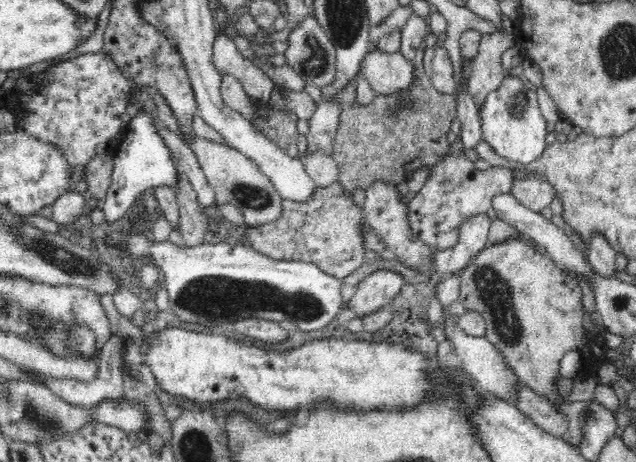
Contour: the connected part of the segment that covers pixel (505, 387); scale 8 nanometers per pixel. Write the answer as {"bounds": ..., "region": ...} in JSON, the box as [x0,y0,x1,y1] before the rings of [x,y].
{"bounds":[443,308,521,403],"region":[[[447,308],[444,309],[445,325],[443,325],[445,337],[450,341],[455,353],[465,366],[464,371],[473,381],[473,387],[481,392],[489,392],[497,398],[516,403],[518,398],[518,385],[521,383],[518,375],[505,364],[499,349],[486,337],[473,337],[467,335],[456,323],[457,318],[452,317]]]}

